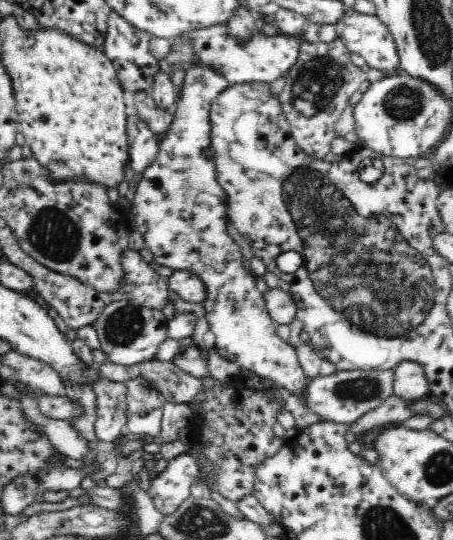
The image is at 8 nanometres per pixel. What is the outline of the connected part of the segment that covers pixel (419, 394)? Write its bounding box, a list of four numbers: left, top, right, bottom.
[394,361,430,401]

